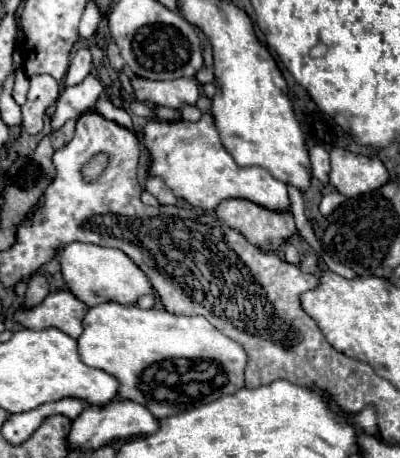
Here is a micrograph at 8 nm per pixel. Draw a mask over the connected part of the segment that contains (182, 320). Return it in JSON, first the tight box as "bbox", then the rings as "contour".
{"bbox":[77,302,247,418],"contour":[[[105,302],[89,308],[83,326],[85,330],[77,340],[81,360],[91,368],[99,368],[115,376],[121,384],[119,396],[143,404],[157,418],[181,414],[193,406],[209,404],[243,388],[243,372],[247,366],[247,354],[243,346],[221,334],[201,316],[177,316],[169,314],[167,310],[143,310],[135,304],[123,306],[117,302]]]}

